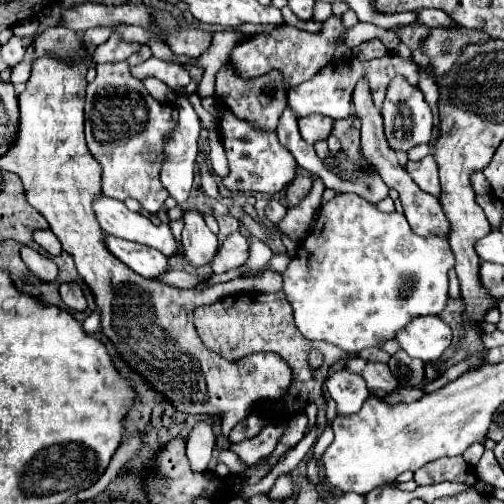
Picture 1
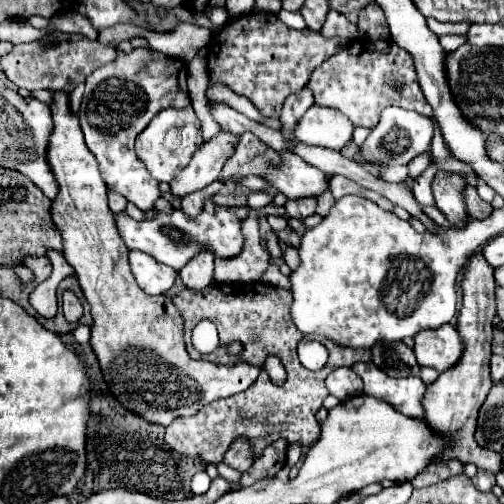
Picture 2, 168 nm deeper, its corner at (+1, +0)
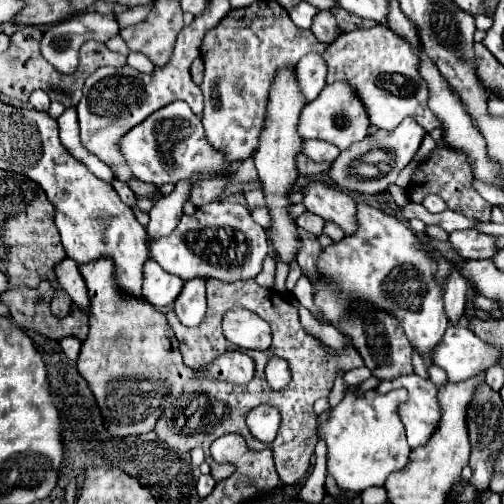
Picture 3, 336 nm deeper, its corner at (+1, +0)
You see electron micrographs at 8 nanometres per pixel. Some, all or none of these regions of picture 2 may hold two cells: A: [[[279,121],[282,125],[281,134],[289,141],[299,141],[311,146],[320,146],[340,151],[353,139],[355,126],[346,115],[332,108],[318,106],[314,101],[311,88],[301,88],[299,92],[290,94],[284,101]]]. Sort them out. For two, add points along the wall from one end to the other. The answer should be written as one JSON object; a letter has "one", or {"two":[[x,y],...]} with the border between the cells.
{"A":{"two":[[314,102],[295,123],[293,130],[295,140]]}}

